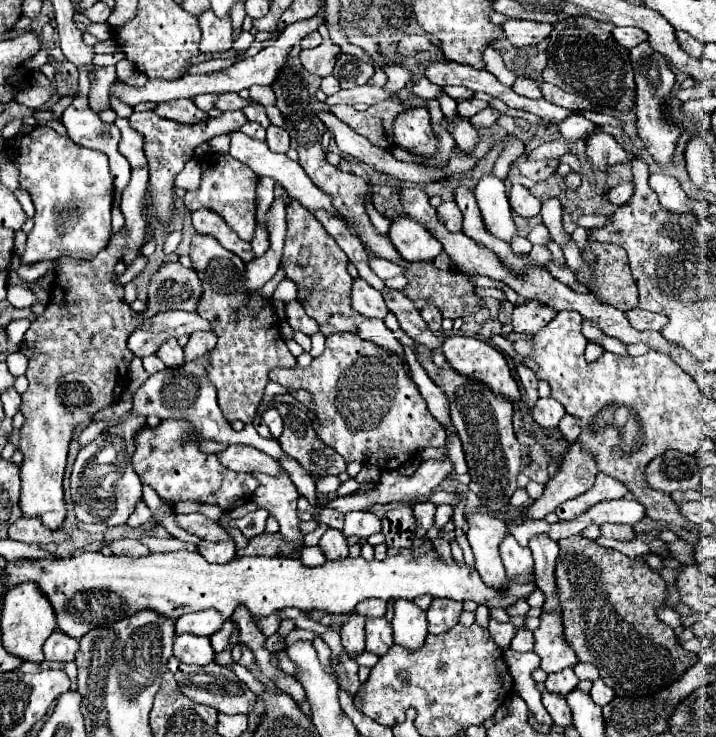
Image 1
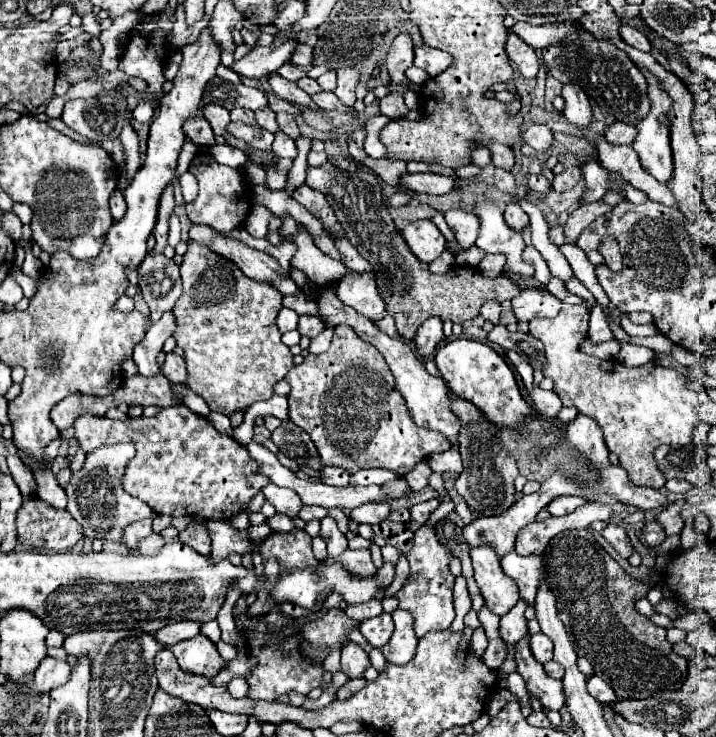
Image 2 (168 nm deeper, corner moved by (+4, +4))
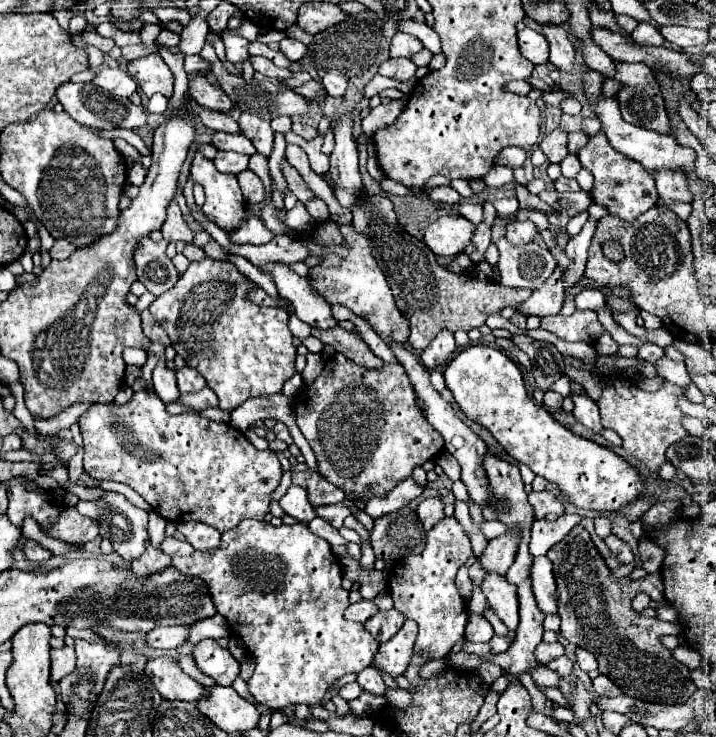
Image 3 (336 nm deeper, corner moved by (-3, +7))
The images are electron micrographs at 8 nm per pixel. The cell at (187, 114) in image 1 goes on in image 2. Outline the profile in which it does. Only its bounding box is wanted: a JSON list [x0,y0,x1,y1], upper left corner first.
[184,115,214,145]

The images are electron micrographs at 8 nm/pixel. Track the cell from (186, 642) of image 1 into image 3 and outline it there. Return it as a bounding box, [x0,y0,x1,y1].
[193,640,239,686]

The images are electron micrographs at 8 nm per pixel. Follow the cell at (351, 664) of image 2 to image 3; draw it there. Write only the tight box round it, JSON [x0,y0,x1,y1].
[357,666,387,696]

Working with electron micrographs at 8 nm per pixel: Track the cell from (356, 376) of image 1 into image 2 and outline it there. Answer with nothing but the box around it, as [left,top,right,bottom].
[284,325,452,475]

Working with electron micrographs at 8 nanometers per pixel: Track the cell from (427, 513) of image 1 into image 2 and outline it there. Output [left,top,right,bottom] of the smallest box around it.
[410,499,440,531]

